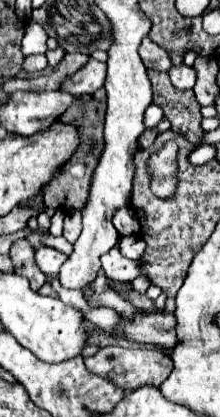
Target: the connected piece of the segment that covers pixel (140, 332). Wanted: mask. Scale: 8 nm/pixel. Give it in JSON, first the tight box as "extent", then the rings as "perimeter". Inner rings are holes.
{"extent":[118,313,178,347],"perimeter":[[[144,313],[134,319],[134,323],[122,321],[118,329],[128,341],[158,345],[158,347],[174,347],[178,345],[176,335],[176,319],[172,313]]]}

